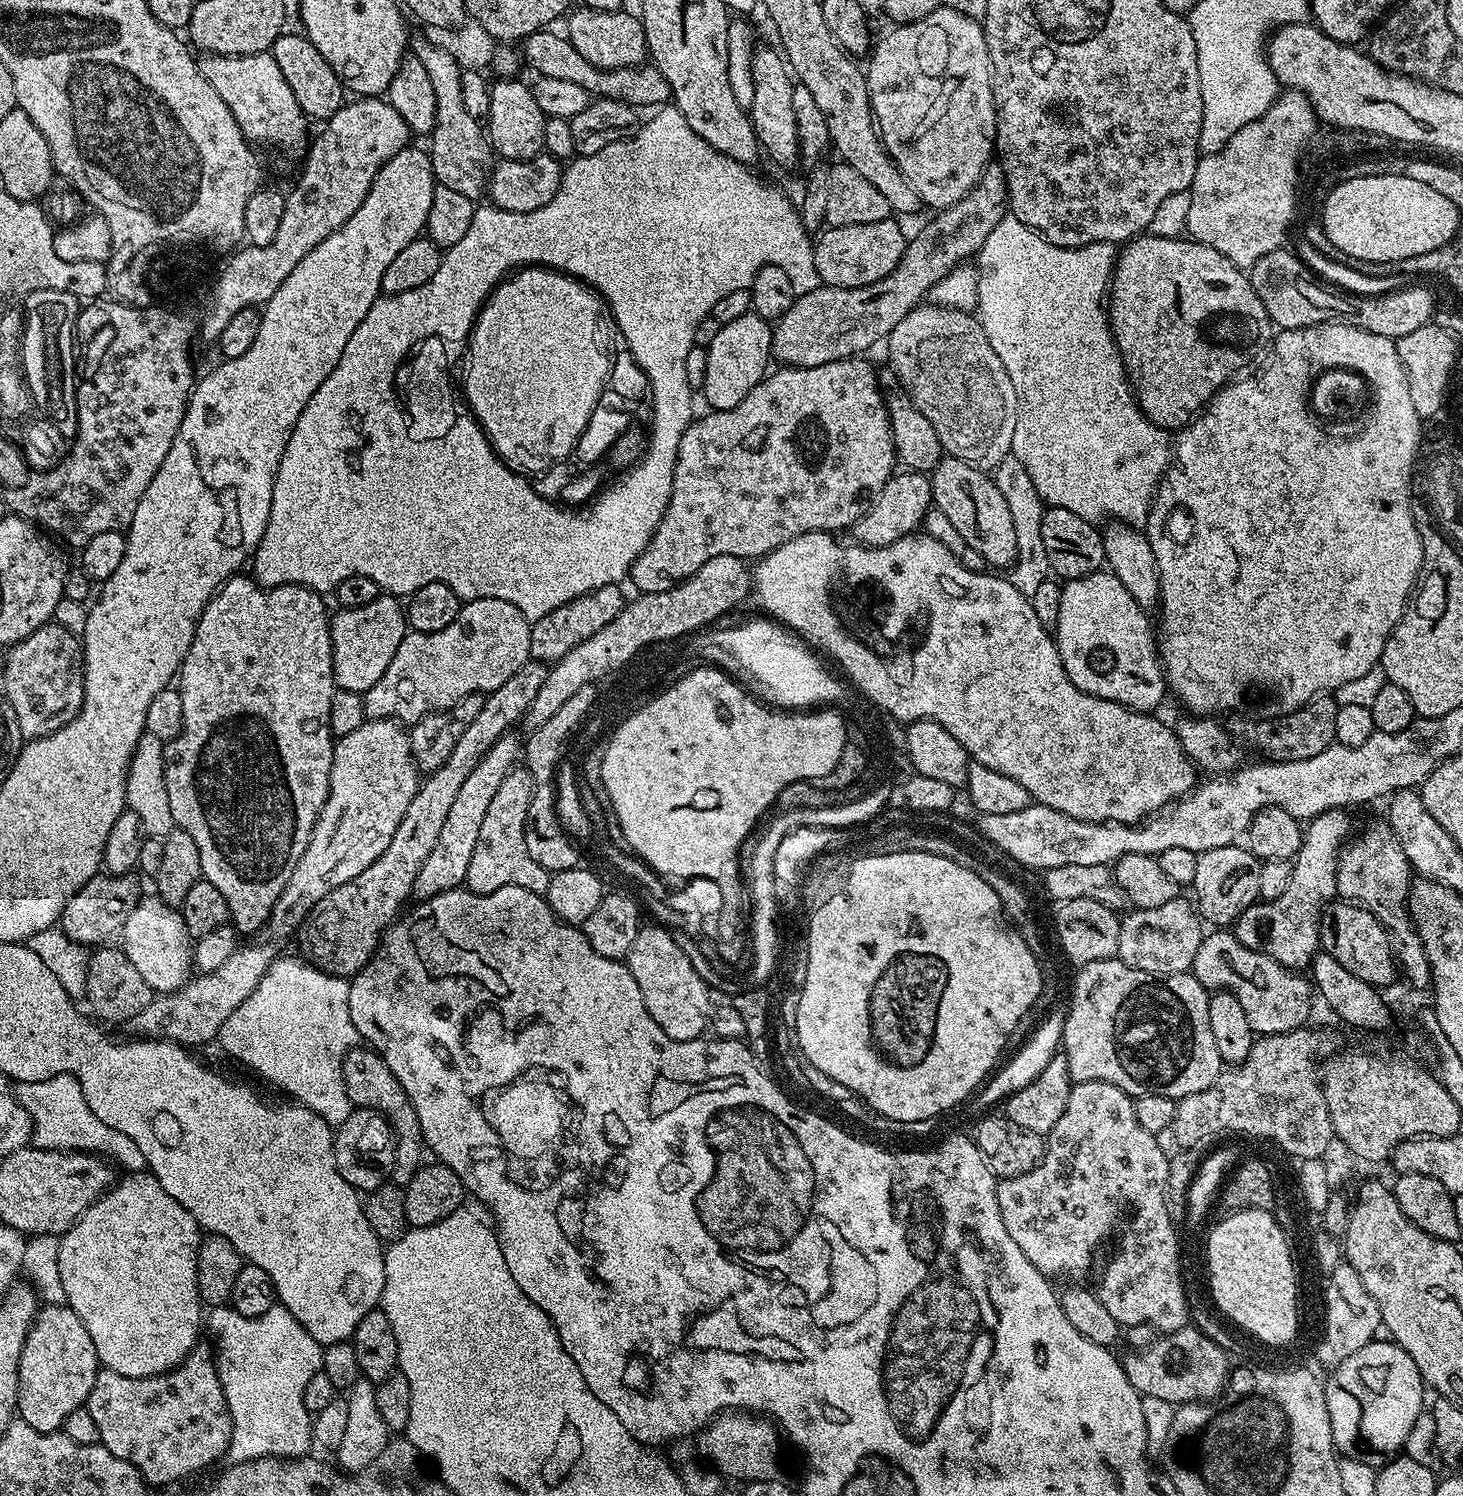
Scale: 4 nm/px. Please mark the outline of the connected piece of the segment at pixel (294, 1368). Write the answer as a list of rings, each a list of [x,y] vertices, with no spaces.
[[[273,1303],[266,1314],[246,1318],[238,1314],[231,1306],[216,1306],[207,1313],[206,1328],[212,1331],[216,1339],[214,1343],[214,1359],[216,1369],[222,1382],[222,1390],[226,1394],[226,1402],[232,1419],[232,1441],[226,1456],[229,1461],[241,1464],[247,1460],[257,1460],[267,1456],[281,1458],[304,1458],[309,1455],[308,1448],[312,1443],[312,1416],[306,1410],[306,1402],[302,1402],[302,1393],[306,1391],[306,1382],[321,1372],[324,1366],[324,1348],[309,1334],[286,1310],[284,1305]]]

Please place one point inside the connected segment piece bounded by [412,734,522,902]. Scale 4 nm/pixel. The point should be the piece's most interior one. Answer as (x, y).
(446, 868)

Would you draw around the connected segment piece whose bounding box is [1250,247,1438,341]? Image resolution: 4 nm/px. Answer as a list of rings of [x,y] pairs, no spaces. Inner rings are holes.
[[[1287,247],[1279,248],[1258,258],[1256,265],[1250,269],[1250,279],[1258,298],[1262,298],[1262,306],[1266,306],[1266,314],[1270,314],[1273,325],[1280,330],[1309,328],[1315,324],[1327,324],[1335,318],[1339,323],[1361,328],[1370,334],[1382,334],[1386,338],[1398,341],[1406,334],[1421,328],[1423,324],[1429,323],[1433,319],[1434,309],[1438,304],[1432,297],[1430,289],[1414,288],[1414,286],[1399,290],[1384,290],[1379,294],[1338,294],[1342,296],[1335,296],[1333,285],[1321,279],[1299,258],[1295,251]]]

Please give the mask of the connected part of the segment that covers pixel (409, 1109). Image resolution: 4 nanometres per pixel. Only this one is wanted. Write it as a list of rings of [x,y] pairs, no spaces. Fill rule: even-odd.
[[[368,1046],[352,1048],[342,1062],[342,1078],[346,1082],[346,1094],[350,1094],[350,1102],[356,1108],[369,1108],[388,1119],[392,1133],[396,1135],[396,1161],[392,1167],[391,1183],[407,1186],[410,1178],[422,1166],[426,1156],[426,1145],[422,1126],[418,1126],[418,1114],[414,1114],[414,1106],[402,1090],[402,1082],[394,1078],[390,1066],[381,1058],[379,1052]]]

